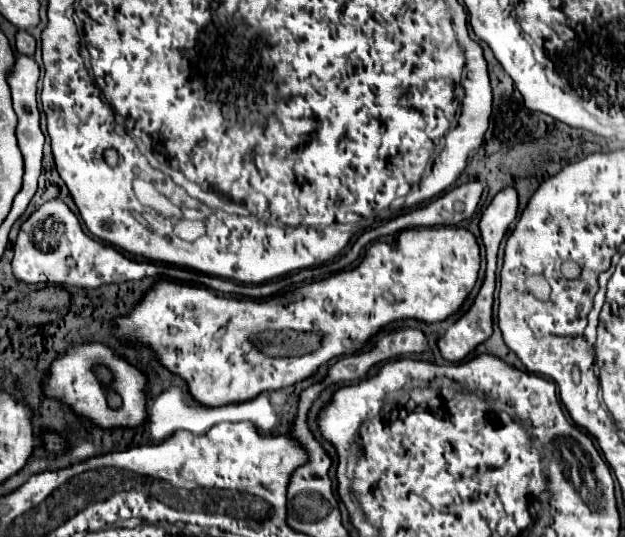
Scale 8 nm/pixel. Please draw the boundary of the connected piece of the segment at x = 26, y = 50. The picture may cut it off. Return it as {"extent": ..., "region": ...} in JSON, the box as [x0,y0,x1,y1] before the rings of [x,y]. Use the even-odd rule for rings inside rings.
{"extent":[17,30,35,56],"region":[[[25,30],[17,32],[17,52],[27,54],[27,56],[33,56],[35,52],[35,38]]]}

